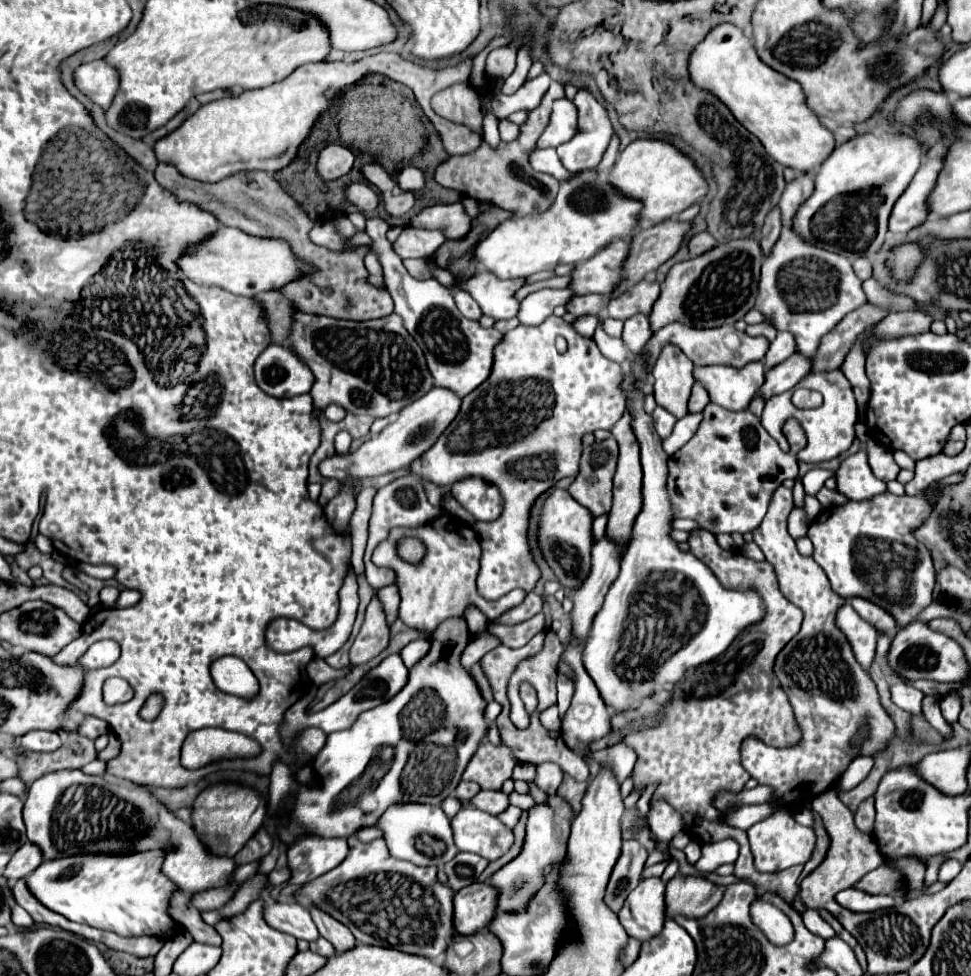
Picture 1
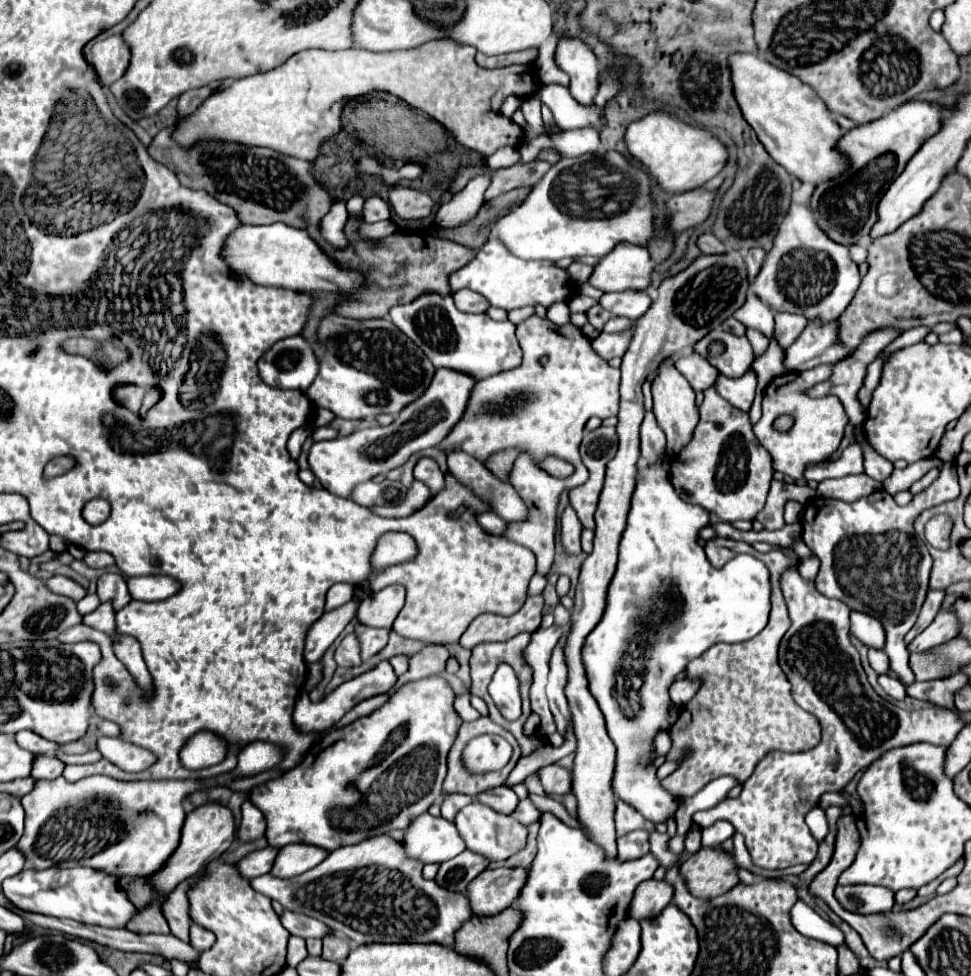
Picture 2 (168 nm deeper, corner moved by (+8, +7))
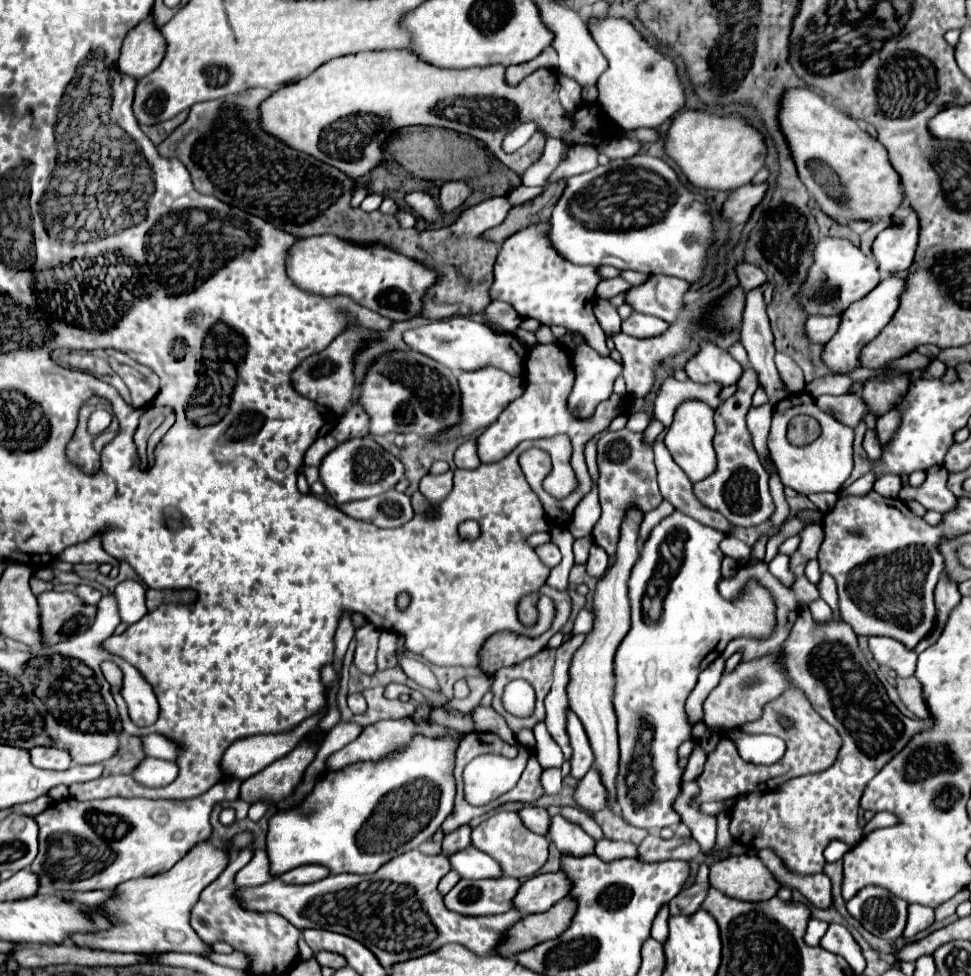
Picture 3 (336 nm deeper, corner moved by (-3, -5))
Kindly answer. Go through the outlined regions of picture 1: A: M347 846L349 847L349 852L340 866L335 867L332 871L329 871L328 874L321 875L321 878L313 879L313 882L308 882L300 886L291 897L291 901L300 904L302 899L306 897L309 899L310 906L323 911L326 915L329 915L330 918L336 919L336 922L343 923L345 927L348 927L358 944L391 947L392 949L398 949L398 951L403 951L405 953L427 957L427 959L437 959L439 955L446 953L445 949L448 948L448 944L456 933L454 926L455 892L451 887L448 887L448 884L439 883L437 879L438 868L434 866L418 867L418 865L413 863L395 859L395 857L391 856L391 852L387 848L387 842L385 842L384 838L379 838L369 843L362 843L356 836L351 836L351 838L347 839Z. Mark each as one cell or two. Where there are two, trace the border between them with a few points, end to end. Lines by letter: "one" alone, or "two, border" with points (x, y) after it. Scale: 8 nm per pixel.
A: one

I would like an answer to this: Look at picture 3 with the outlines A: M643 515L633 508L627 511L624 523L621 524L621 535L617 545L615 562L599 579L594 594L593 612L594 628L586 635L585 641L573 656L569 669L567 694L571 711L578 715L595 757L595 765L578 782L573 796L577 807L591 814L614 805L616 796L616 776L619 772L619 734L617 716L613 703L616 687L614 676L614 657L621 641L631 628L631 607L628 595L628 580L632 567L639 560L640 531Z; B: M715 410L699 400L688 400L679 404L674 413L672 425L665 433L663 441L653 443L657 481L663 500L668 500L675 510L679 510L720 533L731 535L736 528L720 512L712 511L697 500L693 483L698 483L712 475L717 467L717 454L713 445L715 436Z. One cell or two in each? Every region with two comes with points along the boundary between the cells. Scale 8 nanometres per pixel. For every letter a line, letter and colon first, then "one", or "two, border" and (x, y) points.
A: two, border (594, 766), (599, 771), (600, 779), (607, 791), (608, 801), (611, 804)
B: two, border (663, 440), (663, 444), (673, 461), (693, 482)

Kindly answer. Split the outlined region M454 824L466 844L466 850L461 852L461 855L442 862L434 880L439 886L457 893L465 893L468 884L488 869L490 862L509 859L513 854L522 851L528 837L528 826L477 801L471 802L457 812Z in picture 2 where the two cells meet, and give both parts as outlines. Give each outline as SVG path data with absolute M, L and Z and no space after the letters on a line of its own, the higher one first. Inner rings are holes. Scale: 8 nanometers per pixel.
M477 801L471 802L457 812L454 824L466 844L466 849L485 857L490 862L509 859L513 854L522 851L528 837L528 826Z
M466 849L461 855L442 862L435 875L435 882L449 891L465 893L468 884L488 869L490 860Z

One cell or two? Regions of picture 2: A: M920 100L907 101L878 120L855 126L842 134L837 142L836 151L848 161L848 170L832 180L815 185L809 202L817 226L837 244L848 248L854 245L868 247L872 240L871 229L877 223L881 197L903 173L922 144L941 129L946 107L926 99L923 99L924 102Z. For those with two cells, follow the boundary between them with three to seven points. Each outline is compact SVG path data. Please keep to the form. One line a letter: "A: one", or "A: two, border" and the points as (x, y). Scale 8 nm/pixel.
A: one

